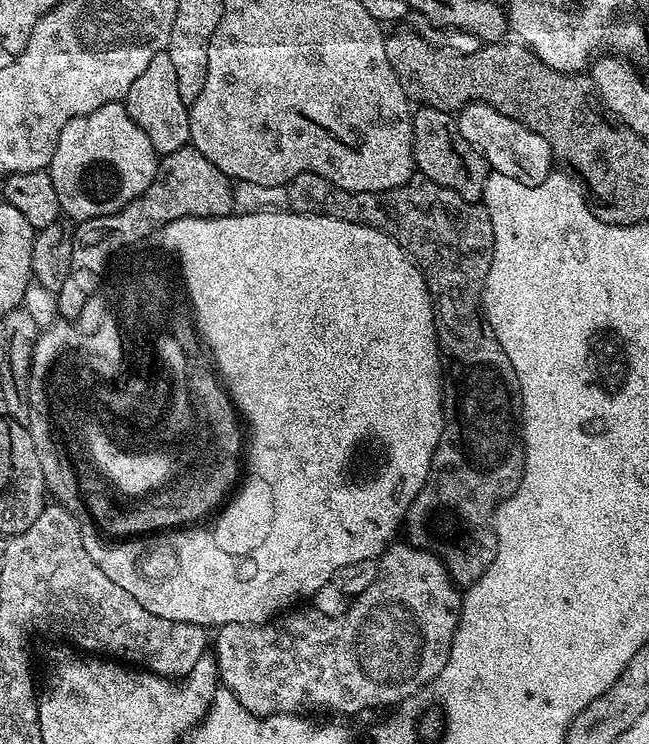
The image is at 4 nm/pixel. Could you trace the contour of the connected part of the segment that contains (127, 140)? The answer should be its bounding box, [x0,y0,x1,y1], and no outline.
[46,102,158,222]

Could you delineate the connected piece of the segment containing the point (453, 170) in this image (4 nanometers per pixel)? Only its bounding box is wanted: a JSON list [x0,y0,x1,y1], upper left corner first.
[412,105,490,203]

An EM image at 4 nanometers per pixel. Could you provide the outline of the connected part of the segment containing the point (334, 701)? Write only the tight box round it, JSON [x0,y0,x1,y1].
[214,606,348,717]

